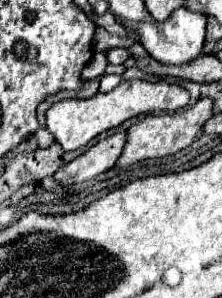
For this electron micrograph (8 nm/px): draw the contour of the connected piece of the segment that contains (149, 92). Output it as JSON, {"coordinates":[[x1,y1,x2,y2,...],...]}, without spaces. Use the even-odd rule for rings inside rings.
{"coordinates":[[130,79,130,81,120,81,120,85,110,93,98,91,94,97,88,99,62,99,52,103,50,109,46,111,46,127,62,145,64,151,74,151,78,147,88,145,92,137,112,127,118,127,136,115,152,111,176,111,186,105,188,105,188,91,176,83,166,83,166,81,150,83,150,81]]}

